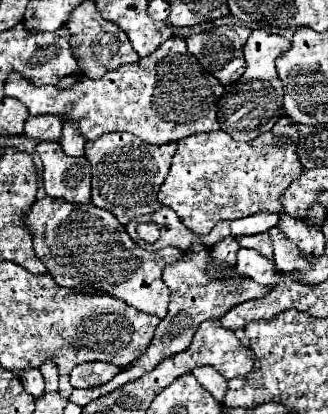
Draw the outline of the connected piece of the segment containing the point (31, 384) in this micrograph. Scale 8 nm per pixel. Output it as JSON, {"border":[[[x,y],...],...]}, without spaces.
{"border":[[[23,369],[19,373],[19,379],[21,379],[25,391],[31,393],[33,397],[39,397],[43,393],[43,375],[39,369]]]}

